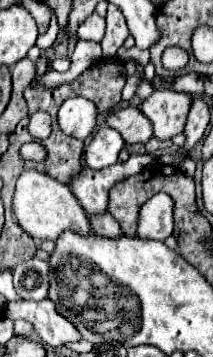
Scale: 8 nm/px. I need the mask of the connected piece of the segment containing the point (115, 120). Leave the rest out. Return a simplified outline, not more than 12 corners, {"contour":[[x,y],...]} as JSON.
{"contour":[[138,107],[112,111],[106,125],[126,143],[148,143],[152,123]]}

